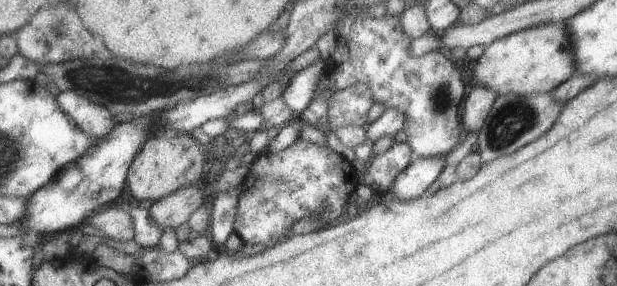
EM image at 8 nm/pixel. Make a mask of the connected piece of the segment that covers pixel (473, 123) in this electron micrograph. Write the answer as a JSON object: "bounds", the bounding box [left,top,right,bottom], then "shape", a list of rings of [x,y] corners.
{"bounds":[461,85,496,133],"shape":[[[473,85],[469,93],[464,93],[461,126],[465,133],[479,131],[486,120],[488,111],[491,109],[496,93],[483,86]]]}

